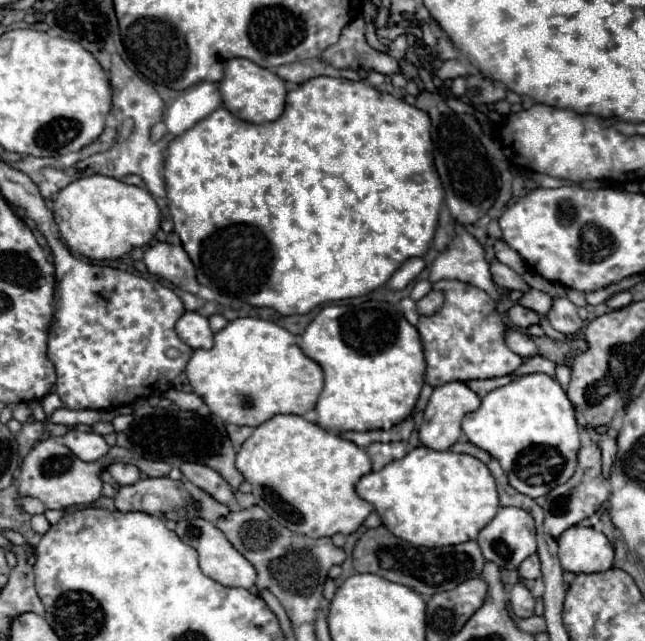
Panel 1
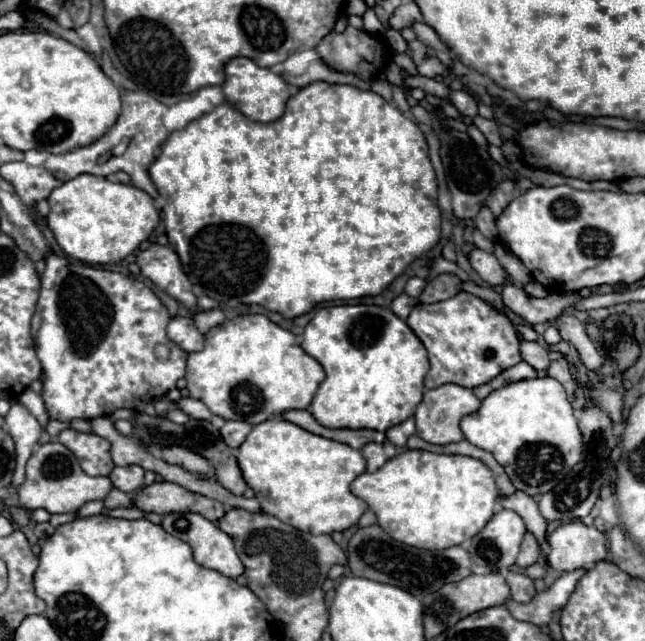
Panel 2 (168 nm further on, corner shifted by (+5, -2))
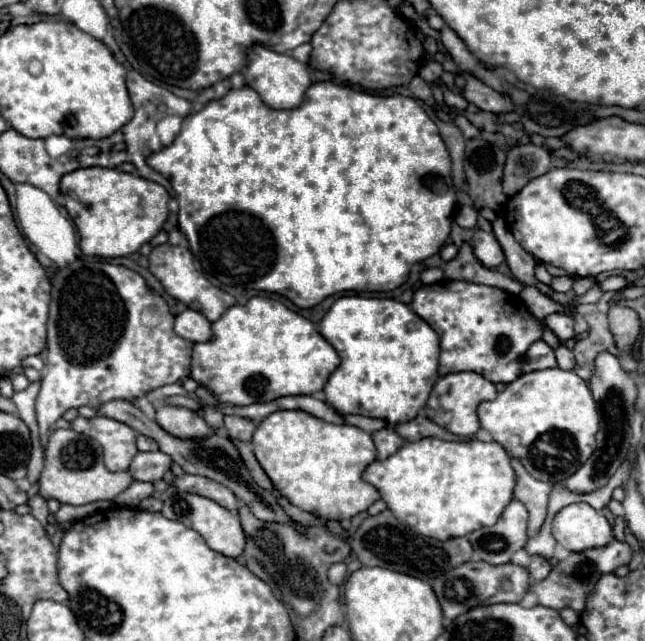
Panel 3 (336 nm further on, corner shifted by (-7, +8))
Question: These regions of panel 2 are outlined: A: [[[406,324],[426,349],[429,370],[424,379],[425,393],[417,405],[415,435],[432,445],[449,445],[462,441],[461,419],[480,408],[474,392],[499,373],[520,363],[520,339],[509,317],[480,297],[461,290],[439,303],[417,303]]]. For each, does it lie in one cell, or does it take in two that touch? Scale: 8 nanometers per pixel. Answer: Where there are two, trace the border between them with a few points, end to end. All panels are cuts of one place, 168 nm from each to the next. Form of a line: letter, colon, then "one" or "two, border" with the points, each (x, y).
A: two, border (426, 389), (445, 383), (455, 383), (473, 390)

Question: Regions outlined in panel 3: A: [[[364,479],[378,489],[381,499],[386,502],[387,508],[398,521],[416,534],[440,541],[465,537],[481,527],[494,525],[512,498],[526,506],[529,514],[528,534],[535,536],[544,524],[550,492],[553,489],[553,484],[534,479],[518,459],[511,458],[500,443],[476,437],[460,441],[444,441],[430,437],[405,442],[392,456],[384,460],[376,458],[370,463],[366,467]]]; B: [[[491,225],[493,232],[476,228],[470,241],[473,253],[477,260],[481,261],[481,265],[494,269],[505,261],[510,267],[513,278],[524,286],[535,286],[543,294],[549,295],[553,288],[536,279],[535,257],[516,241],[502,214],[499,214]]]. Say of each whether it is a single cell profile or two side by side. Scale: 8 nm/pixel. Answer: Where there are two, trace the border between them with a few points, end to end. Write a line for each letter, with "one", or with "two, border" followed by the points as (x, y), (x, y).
A: two, border (511, 458), (510, 463), (515, 476), (514, 497)
B: two, border (493, 232), (501, 246), (505, 260)

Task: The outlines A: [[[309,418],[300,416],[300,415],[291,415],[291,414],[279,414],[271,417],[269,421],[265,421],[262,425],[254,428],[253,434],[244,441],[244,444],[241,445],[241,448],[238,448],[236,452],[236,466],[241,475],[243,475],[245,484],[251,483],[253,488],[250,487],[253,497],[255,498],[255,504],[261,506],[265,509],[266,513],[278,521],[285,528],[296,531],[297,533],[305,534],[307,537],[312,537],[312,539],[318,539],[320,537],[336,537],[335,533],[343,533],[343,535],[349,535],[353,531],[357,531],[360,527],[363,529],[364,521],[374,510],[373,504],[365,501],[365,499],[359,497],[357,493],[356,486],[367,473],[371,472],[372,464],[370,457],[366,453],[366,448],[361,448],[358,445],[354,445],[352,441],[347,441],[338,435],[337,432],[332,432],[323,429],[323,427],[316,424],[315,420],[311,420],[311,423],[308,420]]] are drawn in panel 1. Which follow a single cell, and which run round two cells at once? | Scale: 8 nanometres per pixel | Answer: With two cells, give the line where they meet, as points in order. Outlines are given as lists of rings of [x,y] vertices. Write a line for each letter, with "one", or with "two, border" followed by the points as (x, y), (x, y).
A: one

